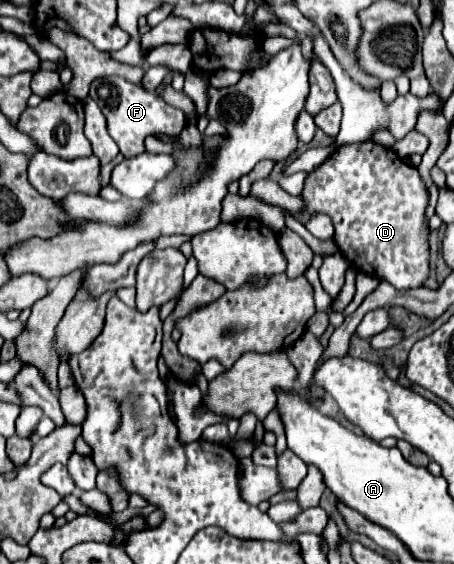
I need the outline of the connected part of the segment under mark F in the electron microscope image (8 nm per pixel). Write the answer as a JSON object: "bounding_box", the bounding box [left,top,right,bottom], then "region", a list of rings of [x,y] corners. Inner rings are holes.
{"bounding_box":[90,76,186,158],"region":[[[108,76],[98,78],[90,84],[90,98],[100,106],[102,114],[108,120],[108,134],[114,138],[114,142],[120,146],[120,152],[130,158],[144,152],[144,138],[150,134],[180,134],[186,126],[186,114],[170,104],[166,104],[160,96],[152,92],[144,92],[140,86],[120,78],[120,76]],[[100,90],[106,90],[108,96],[100,96]]]}

